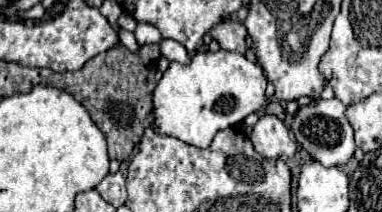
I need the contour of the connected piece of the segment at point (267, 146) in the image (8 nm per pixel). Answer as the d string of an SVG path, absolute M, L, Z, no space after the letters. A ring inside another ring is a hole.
M261 115L249 139L263 159L285 159L293 157L297 151L293 135L275 115Z

